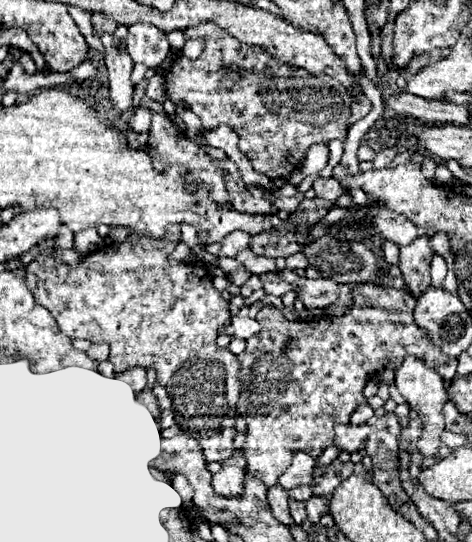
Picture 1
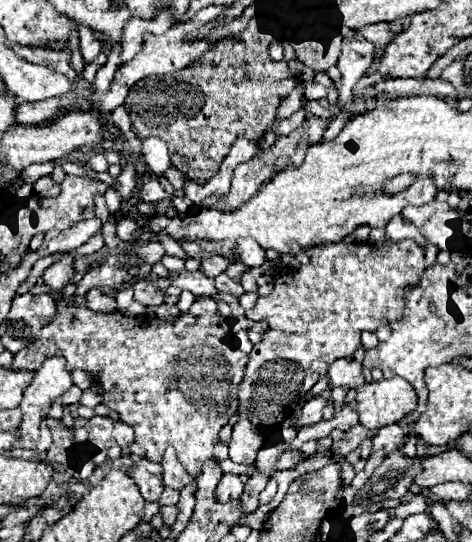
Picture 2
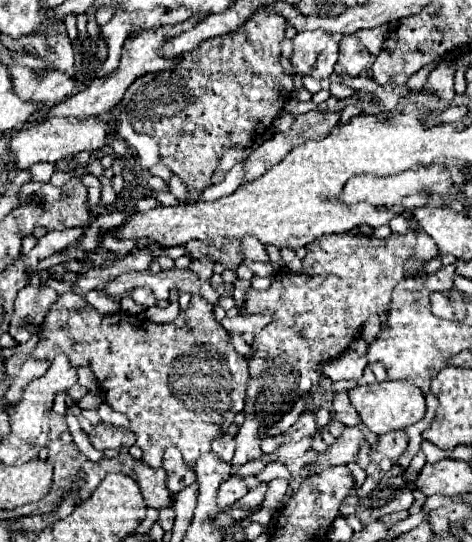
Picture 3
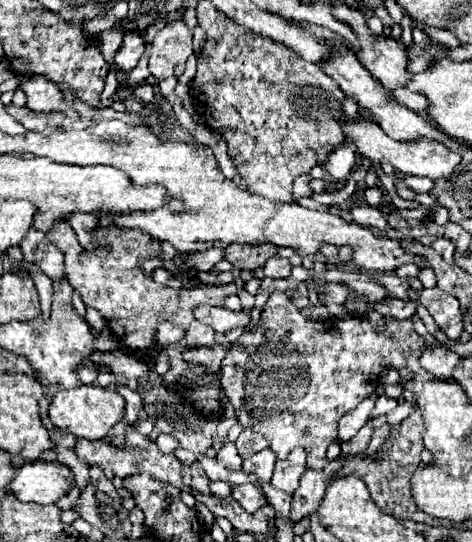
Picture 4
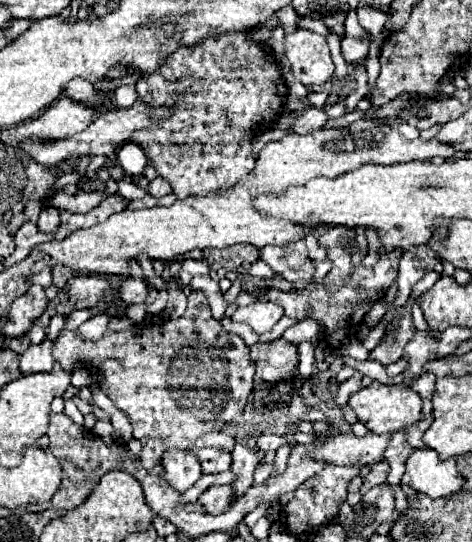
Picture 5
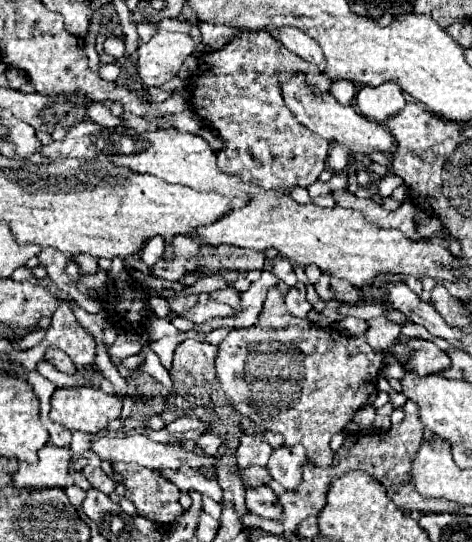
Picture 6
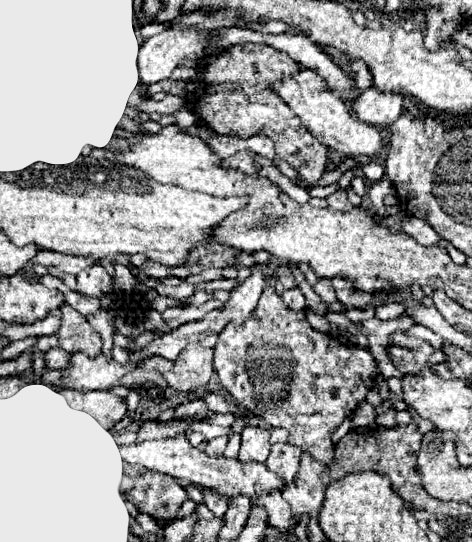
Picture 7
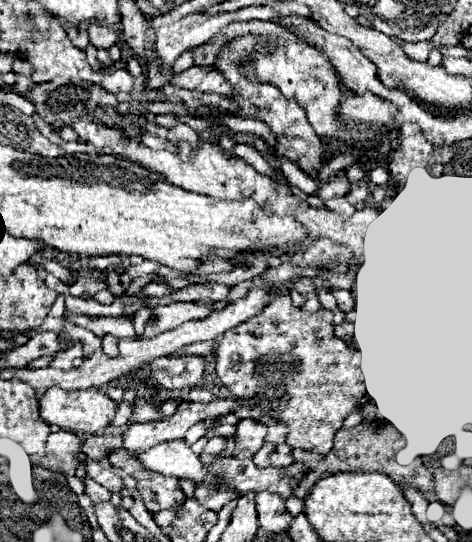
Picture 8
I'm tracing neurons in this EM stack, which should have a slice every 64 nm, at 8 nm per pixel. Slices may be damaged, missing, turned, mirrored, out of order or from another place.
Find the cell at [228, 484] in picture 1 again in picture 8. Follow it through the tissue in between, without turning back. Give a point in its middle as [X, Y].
[273, 516]

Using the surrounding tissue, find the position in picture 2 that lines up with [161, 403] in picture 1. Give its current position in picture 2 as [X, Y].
[308, 402]

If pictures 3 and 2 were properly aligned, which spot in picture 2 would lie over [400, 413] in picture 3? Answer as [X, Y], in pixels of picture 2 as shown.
[393, 410]

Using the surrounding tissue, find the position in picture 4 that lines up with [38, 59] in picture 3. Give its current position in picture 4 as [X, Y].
[440, 72]

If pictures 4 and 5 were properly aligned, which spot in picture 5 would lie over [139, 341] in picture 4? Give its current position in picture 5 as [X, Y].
[330, 342]

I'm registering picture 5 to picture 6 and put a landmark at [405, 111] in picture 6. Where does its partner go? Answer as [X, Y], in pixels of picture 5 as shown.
[66, 111]

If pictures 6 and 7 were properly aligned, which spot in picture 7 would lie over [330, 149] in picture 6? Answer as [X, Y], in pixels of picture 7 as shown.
[331, 154]

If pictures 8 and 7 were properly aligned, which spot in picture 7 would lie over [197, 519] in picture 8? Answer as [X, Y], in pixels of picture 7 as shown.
[207, 519]

